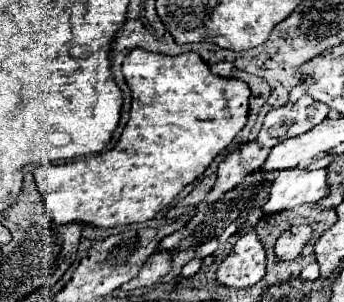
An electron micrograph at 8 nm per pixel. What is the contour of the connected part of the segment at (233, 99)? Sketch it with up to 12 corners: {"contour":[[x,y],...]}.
{"contour":[[136,47],[114,149],[32,171],[58,225],[152,219],[246,125],[240,79]]}

